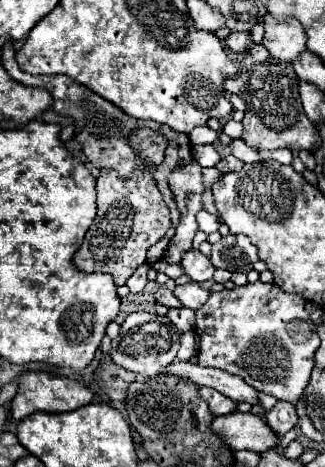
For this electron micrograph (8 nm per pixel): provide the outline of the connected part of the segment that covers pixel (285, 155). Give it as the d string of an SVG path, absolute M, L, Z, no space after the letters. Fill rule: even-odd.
M277 149L277 151L269 151L269 153L259 151L259 159L267 159L267 161L275 159L279 163L283 163L283 165L289 165L291 159L293 159L293 153L289 149Z

